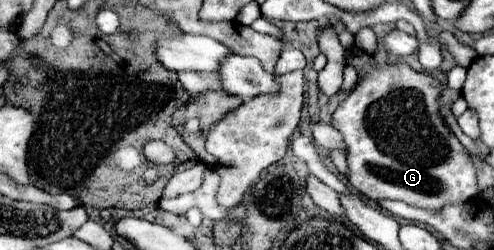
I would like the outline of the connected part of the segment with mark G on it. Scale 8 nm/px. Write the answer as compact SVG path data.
M360 49L346 51L345 59L347 65L356 67L360 81L332 113L332 127L338 129L348 143L350 185L374 201L388 197L426 209L442 209L444 205L466 203L474 197L478 193L478 183L472 157L450 131L438 109L438 97L442 95L444 85L428 73L414 71L406 63L372 65L372 57Z

